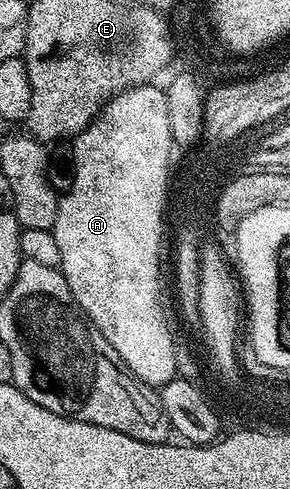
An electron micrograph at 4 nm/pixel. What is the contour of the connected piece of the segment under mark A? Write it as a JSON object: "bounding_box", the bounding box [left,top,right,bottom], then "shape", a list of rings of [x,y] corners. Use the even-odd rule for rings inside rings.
{"bounding_box":[51,83,177,387],"shape":[[[156,83],[147,85],[136,85],[133,89],[124,89],[116,94],[103,109],[100,116],[93,119],[89,125],[77,133],[72,145],[72,186],[68,189],[68,194],[59,198],[56,207],[56,221],[52,224],[51,230],[54,239],[58,239],[58,252],[62,255],[60,260],[60,272],[63,273],[74,299],[80,305],[85,317],[102,331],[106,343],[114,347],[119,364],[127,372],[136,377],[143,385],[159,387],[170,383],[173,377],[177,376],[174,343],[171,333],[164,318],[165,309],[161,301],[161,291],[159,289],[158,270],[154,267],[154,243],[160,238],[160,191],[162,186],[162,170],[164,170],[165,160],[174,149],[174,142],[170,135],[170,114],[166,112],[166,92],[160,89]]]}

